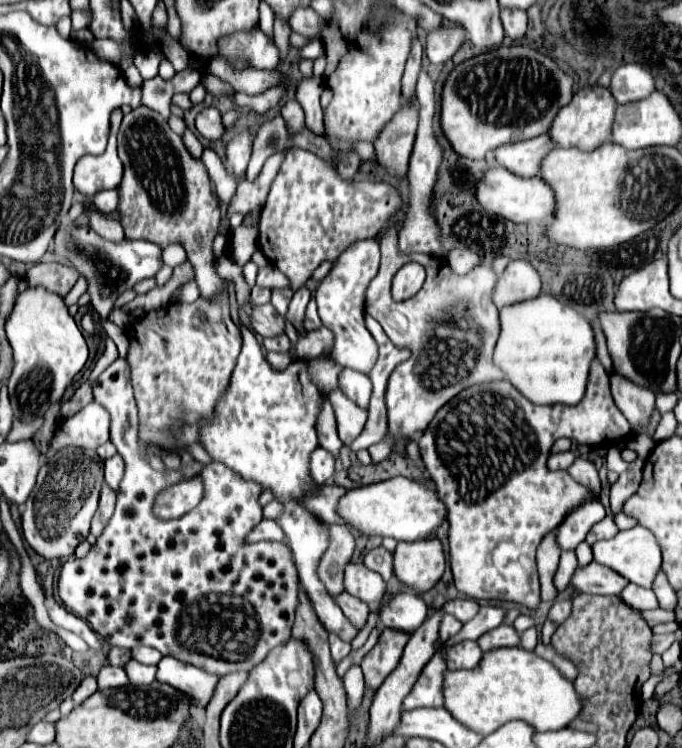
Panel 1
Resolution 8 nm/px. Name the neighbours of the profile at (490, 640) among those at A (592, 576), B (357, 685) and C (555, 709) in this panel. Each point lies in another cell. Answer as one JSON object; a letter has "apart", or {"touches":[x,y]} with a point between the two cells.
{"A":"apart","B":"apart","C":{"touches":[501,647]}}

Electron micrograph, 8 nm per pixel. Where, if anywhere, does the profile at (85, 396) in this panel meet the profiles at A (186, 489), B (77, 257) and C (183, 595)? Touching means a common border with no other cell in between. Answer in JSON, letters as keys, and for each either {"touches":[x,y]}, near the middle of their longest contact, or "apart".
{"A":"apart","B":"apart","C":{"touches":[92,391]}}

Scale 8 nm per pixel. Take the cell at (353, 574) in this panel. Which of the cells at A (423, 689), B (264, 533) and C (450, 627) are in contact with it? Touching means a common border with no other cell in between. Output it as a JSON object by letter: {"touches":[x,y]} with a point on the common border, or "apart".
{"A":"apart","B":"apart","C":"apart"}

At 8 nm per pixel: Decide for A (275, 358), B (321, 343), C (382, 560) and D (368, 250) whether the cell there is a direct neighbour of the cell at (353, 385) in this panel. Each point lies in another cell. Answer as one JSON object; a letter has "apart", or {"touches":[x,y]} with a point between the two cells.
{"A":"apart","B":"apart","C":"apart","D":{"touches":[356,370]}}

